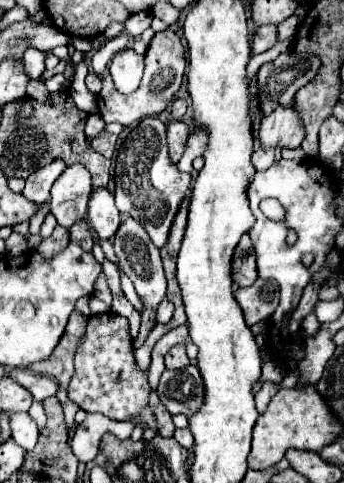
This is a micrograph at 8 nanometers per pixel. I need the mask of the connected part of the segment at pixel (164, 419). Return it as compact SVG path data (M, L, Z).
M153 393L149 397L149 405L153 409L153 413L157 415L157 431L161 437L173 437L173 431L175 431L175 425L171 421L171 413L163 407L163 403L159 401L159 397Z

